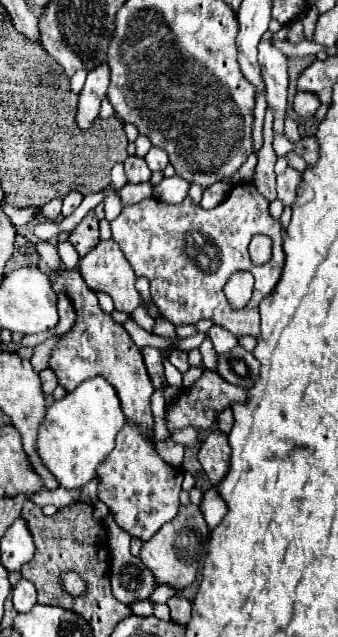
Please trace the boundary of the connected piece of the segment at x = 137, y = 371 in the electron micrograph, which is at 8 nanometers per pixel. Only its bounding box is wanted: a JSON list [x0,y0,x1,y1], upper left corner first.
[48,268,154,432]

